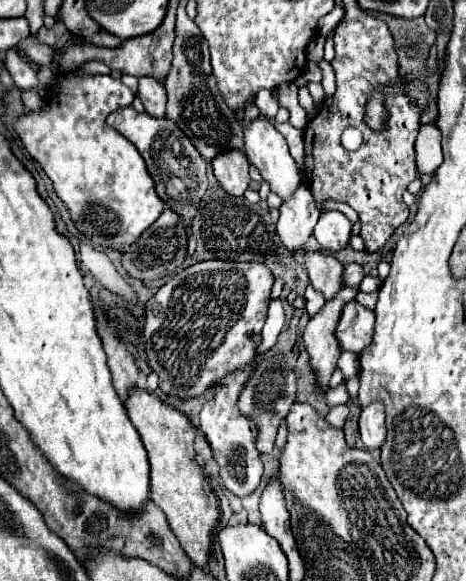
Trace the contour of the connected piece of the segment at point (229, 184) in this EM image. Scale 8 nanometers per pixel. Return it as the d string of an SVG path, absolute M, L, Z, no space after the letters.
M227 150L217 154L213 160L213 172L225 192L233 196L243 196L249 186L249 160L243 150Z

